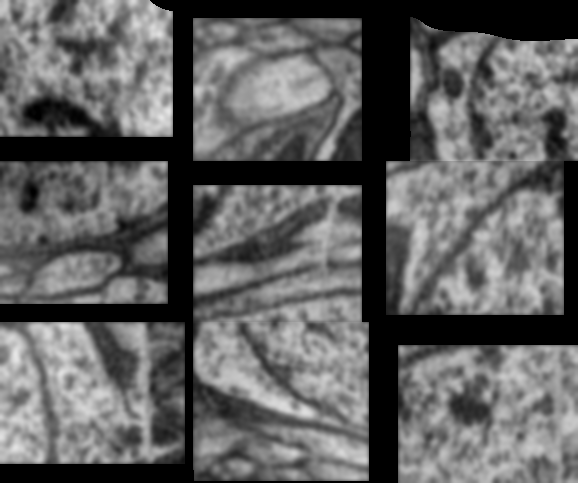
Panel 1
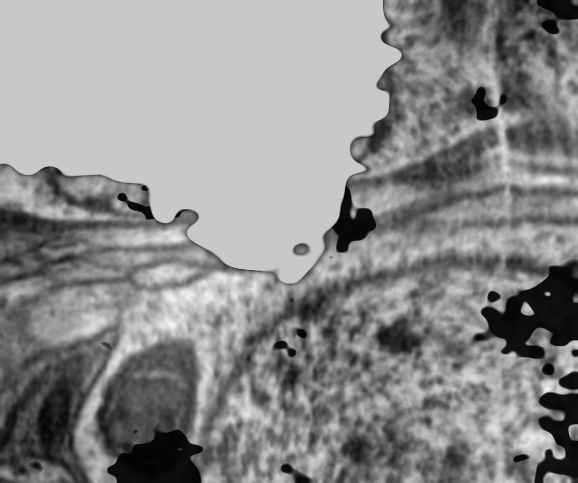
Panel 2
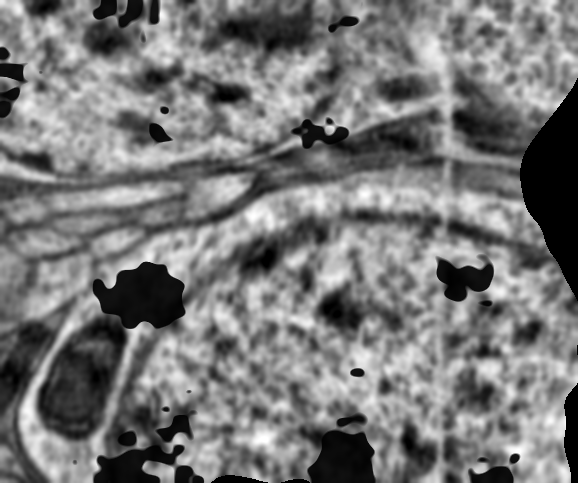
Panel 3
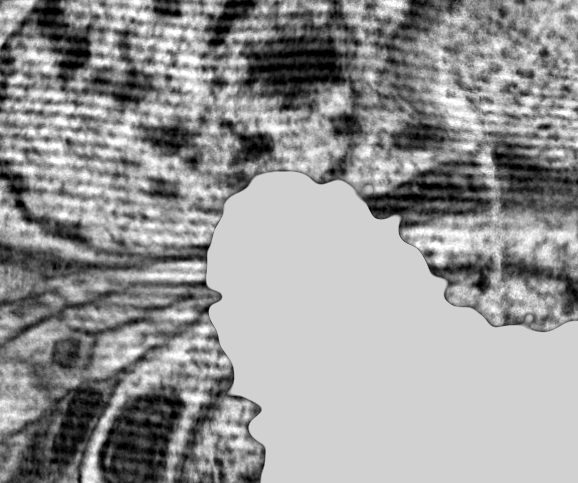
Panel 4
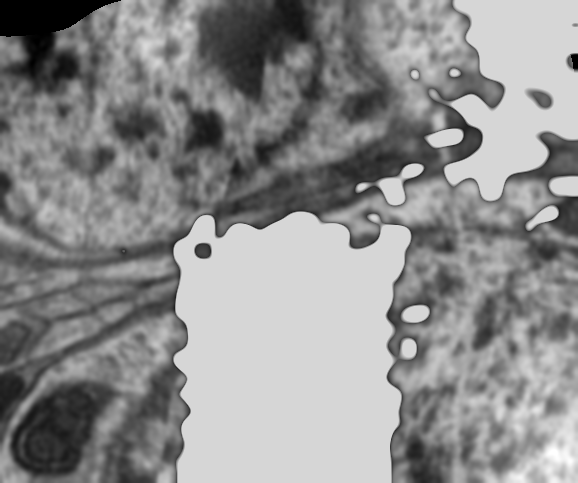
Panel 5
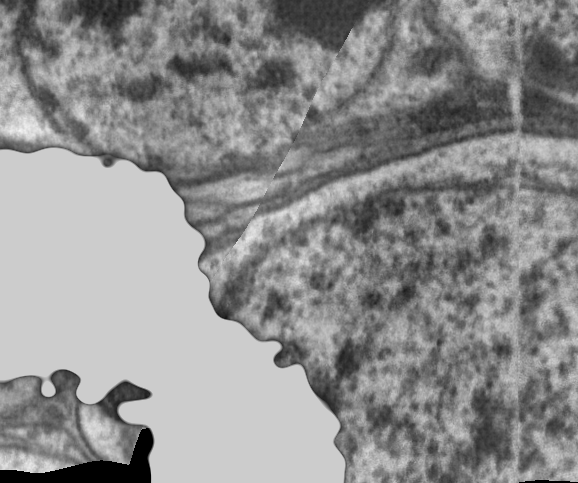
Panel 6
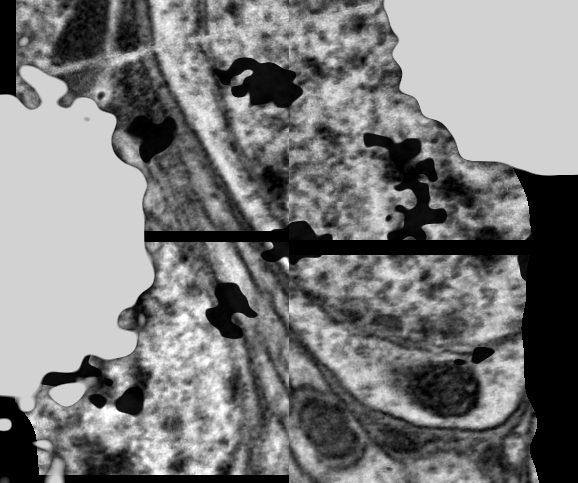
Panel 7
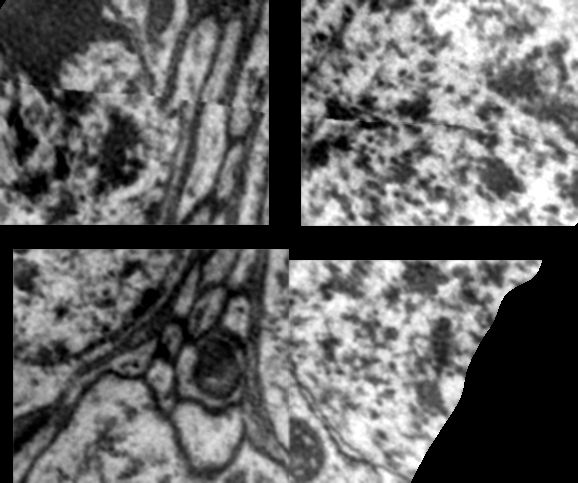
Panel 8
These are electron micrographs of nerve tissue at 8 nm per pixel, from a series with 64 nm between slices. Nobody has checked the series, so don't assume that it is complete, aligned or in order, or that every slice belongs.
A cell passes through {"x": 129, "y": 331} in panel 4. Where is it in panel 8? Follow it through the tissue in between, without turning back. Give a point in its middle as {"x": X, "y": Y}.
{"x": 235, "y": 322}

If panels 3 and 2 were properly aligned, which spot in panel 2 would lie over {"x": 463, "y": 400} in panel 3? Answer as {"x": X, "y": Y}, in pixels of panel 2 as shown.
{"x": 529, "y": 417}

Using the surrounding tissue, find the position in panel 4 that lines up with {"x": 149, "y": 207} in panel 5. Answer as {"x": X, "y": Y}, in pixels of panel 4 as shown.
{"x": 196, "y": 210}

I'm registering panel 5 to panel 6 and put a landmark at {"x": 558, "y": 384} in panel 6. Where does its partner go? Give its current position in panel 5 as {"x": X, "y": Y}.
{"x": 504, "y": 419}

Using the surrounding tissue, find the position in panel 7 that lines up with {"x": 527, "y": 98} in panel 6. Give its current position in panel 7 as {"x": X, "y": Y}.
{"x": 121, "y": 47}

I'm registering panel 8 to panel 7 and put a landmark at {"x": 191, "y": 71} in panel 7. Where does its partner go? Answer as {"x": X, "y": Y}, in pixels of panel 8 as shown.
{"x": 321, "y": 19}

